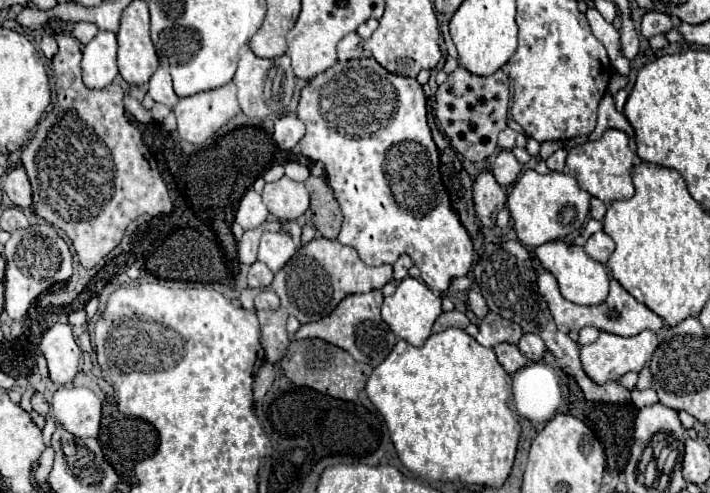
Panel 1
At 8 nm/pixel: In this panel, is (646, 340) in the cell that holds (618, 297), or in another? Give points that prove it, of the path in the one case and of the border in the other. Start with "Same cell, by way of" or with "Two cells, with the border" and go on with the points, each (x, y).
Two cells, with the border (600, 332), (606, 331), (621, 337), (633, 337), (633, 335), (638, 335), (641, 331), (646, 330), (659, 333)

